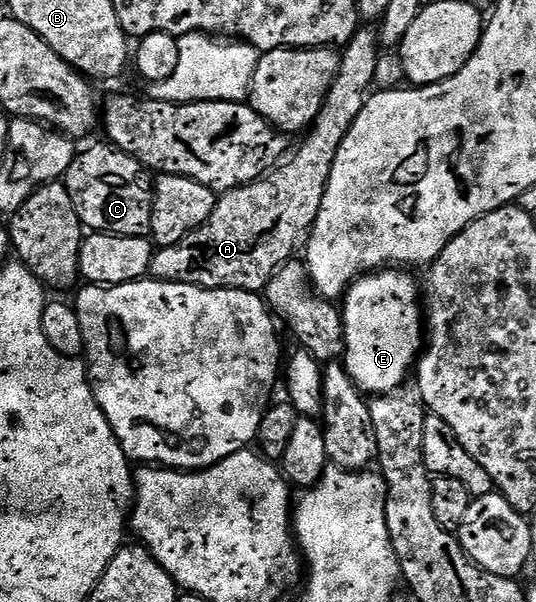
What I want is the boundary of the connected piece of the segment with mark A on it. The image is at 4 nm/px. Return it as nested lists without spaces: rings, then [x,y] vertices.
[[[360,25],[355,35],[351,37],[351,41],[342,47],[337,76],[325,96],[321,112],[306,131],[307,139],[296,150],[294,147],[290,157],[280,162],[274,170],[270,170],[262,178],[218,195],[209,220],[205,220],[201,228],[189,232],[189,236],[177,240],[177,244],[156,249],[151,261],[150,277],[160,282],[193,284],[206,290],[266,291],[269,280],[275,275],[276,270],[280,270],[284,264],[292,261],[298,255],[295,253],[298,250],[300,253],[311,239],[311,229],[315,227],[315,221],[321,212],[321,204],[325,200],[329,172],[333,172],[333,160],[337,160],[337,148],[341,148],[341,140],[345,140],[349,128],[353,128],[357,112],[361,112],[361,108],[367,103],[369,91],[375,80],[380,53],[378,25]]]

